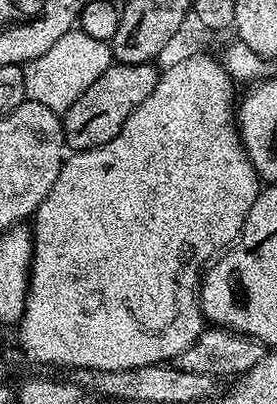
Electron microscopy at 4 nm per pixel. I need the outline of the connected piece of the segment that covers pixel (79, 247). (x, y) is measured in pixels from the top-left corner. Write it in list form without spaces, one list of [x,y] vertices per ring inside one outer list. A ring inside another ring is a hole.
[[[195,54],[192,58],[183,58],[180,62],[175,62],[166,71],[160,73],[157,80],[157,88],[153,88],[153,92],[149,92],[149,97],[141,104],[137,104],[137,108],[129,116],[129,120],[125,120],[125,124],[121,124],[121,132],[117,132],[117,136],[113,136],[111,142],[107,142],[103,146],[98,146],[92,150],[81,150],[72,153],[70,157],[64,161],[61,172],[57,172],[57,180],[53,180],[53,188],[49,188],[49,196],[45,196],[45,200],[41,200],[41,204],[37,207],[33,215],[33,256],[31,257],[31,279],[29,280],[29,288],[27,289],[27,299],[25,300],[25,312],[19,317],[17,329],[19,329],[19,342],[23,345],[23,350],[35,362],[40,362],[43,366],[68,366],[72,372],[80,370],[100,370],[101,372],[117,372],[118,370],[132,370],[133,368],[145,368],[146,366],[157,366],[160,364],[170,363],[181,352],[185,352],[185,348],[189,348],[195,343],[204,332],[205,319],[203,317],[203,309],[199,307],[199,284],[201,275],[204,273],[205,267],[220,252],[226,251],[243,233],[243,225],[249,216],[249,208],[253,208],[253,204],[257,200],[261,189],[261,179],[256,174],[255,169],[251,166],[251,161],[247,158],[247,153],[243,147],[243,141],[239,139],[239,131],[237,129],[237,90],[235,94],[236,83],[233,81],[232,75],[229,73],[228,67],[224,66],[222,61],[210,58],[207,54]]]

